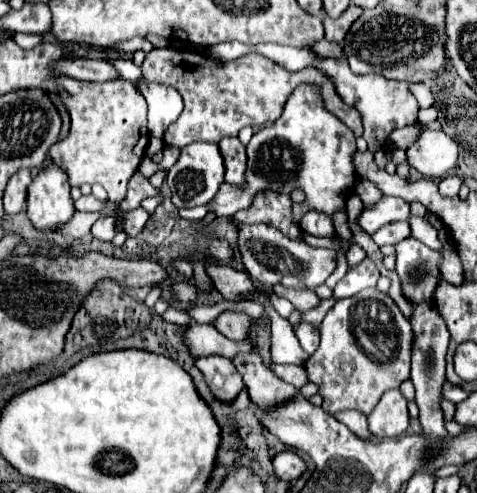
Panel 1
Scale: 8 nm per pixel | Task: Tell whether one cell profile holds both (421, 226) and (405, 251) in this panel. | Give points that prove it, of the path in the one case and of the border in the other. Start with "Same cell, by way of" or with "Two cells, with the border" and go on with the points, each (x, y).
Two cells, with the border (411, 235), (414, 238), (420, 240), (420, 242), (426, 244), (426, 246), (429, 246), (434, 250), (441, 250)

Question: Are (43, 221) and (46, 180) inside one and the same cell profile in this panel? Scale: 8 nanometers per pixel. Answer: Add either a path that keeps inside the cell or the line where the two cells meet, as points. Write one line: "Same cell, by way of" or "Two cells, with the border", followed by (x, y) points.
Same cell, by way of (47, 218), (39, 183)

